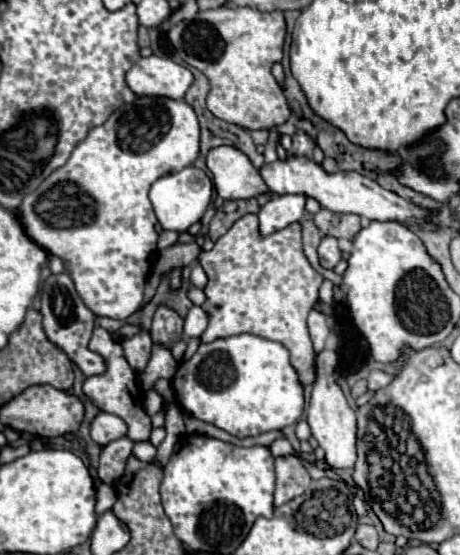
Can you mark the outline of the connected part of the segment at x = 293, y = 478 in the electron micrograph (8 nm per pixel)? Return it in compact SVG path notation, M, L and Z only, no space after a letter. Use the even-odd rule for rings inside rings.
M289 454L289 456L275 458L275 472L277 472L275 506L281 506L281 504L301 496L311 484L311 476L309 476L301 456Z

